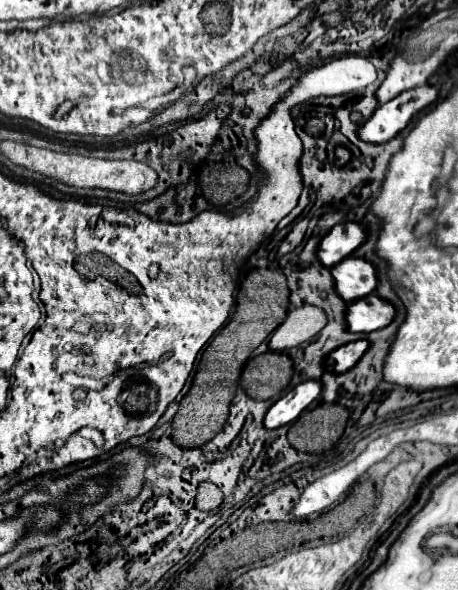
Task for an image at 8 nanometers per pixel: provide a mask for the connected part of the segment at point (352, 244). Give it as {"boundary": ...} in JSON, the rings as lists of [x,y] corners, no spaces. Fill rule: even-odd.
{"boundary":[[[346,222],[334,226],[318,244],[318,262],[326,268],[336,266],[340,260],[350,256],[366,238],[366,232],[356,222]]]}

